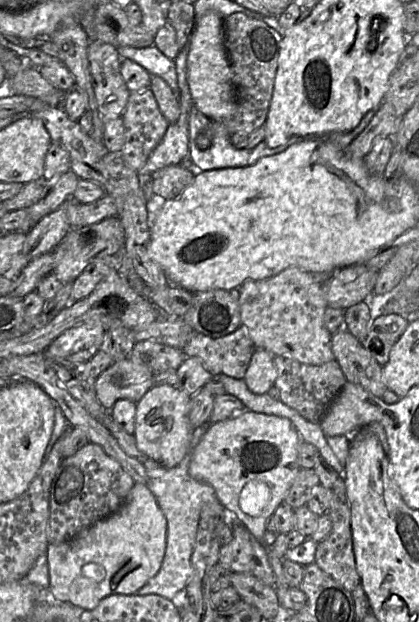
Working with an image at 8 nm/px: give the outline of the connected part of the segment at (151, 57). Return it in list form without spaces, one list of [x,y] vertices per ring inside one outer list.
[[[155,45],[146,48],[119,47],[117,51],[121,59],[131,59],[146,69],[151,76],[161,77],[178,96],[175,62],[163,55]]]

